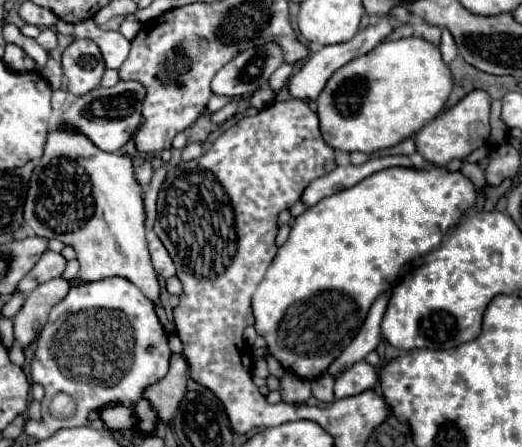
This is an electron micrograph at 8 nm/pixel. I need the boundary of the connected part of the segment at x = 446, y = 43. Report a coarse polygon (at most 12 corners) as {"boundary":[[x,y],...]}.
{"boundary":[[442,30],[440,52],[444,62],[450,62],[458,54],[458,46],[452,34]]}

